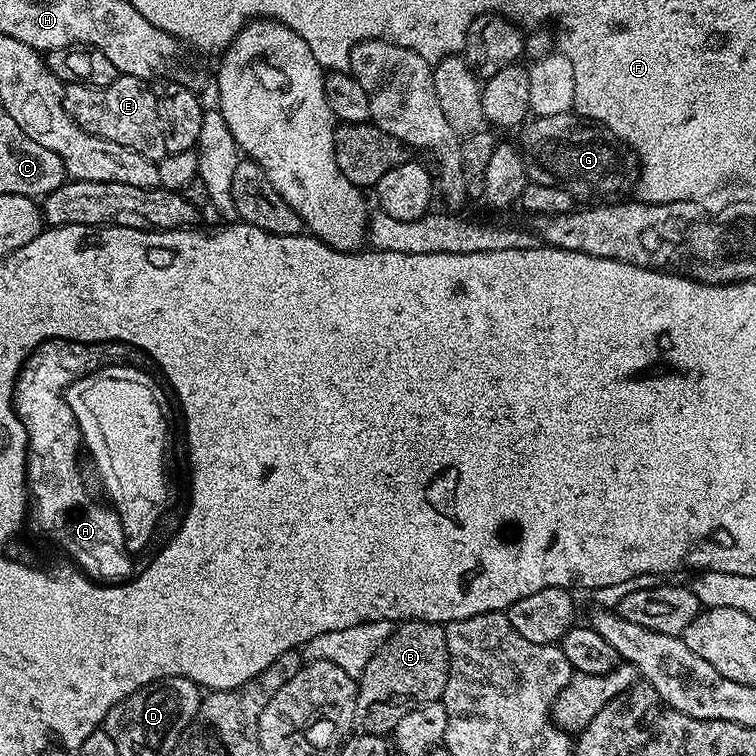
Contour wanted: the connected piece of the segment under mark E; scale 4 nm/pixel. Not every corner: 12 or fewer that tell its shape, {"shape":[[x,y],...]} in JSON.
{"shape":[[133,76],[64,84],[82,130],[148,160],[168,154],[157,93]]}

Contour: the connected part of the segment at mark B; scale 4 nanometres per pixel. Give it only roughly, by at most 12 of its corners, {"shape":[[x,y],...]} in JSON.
{"shape":[[397,623],[358,678],[355,723],[391,733],[443,697],[441,625]]}

